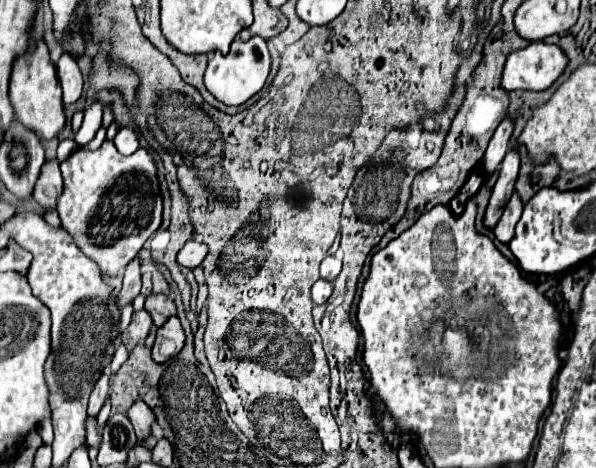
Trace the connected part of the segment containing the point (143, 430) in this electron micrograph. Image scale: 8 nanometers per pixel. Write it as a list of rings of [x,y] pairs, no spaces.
[[[137,400],[125,414],[127,414],[127,418],[131,420],[131,424],[133,424],[133,428],[135,428],[137,440],[143,442],[145,438],[149,438],[149,434],[151,434],[151,424],[155,422],[153,410],[151,410],[145,402]]]

